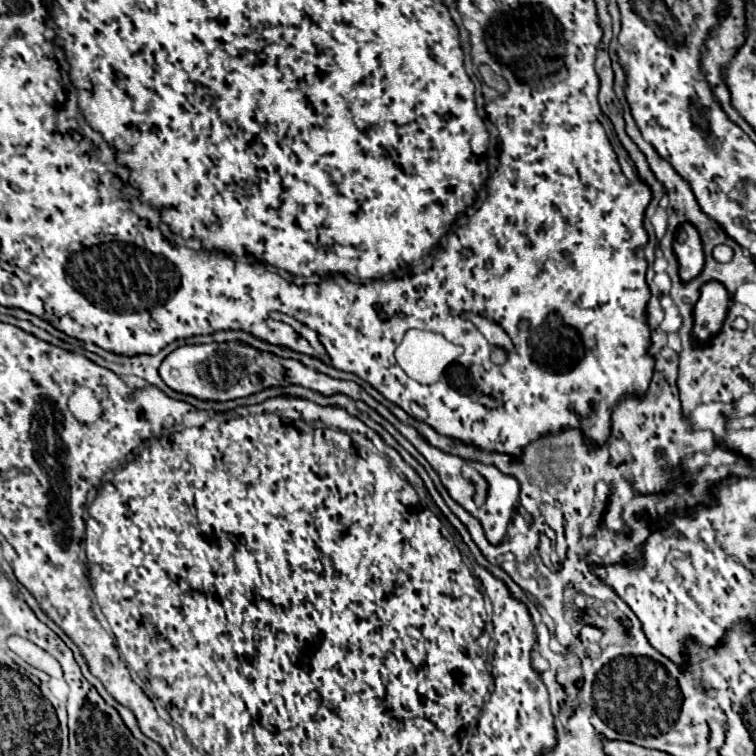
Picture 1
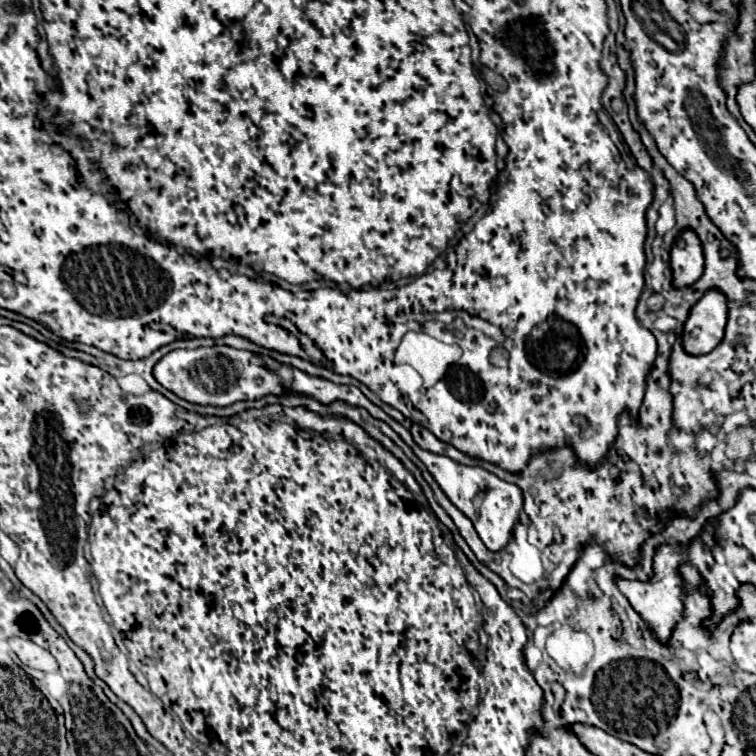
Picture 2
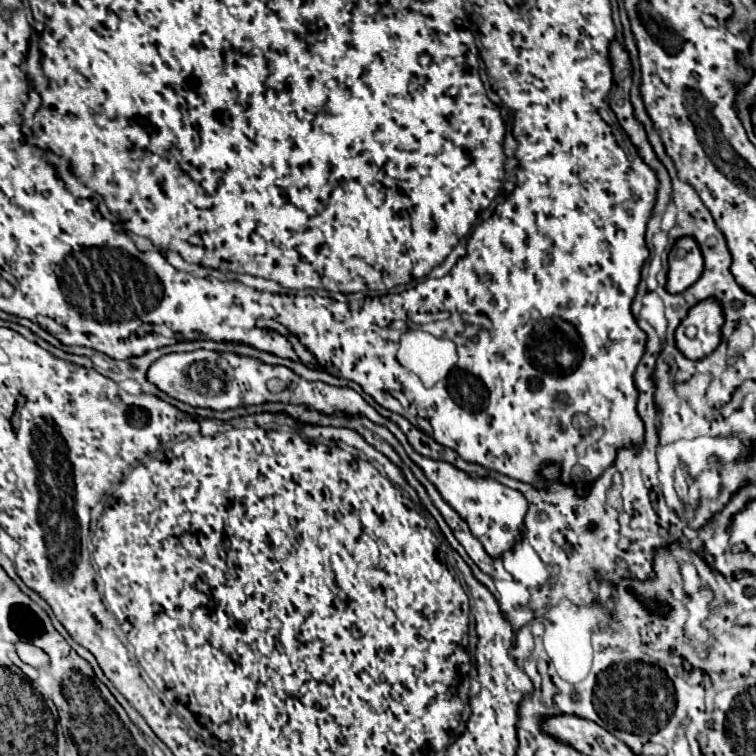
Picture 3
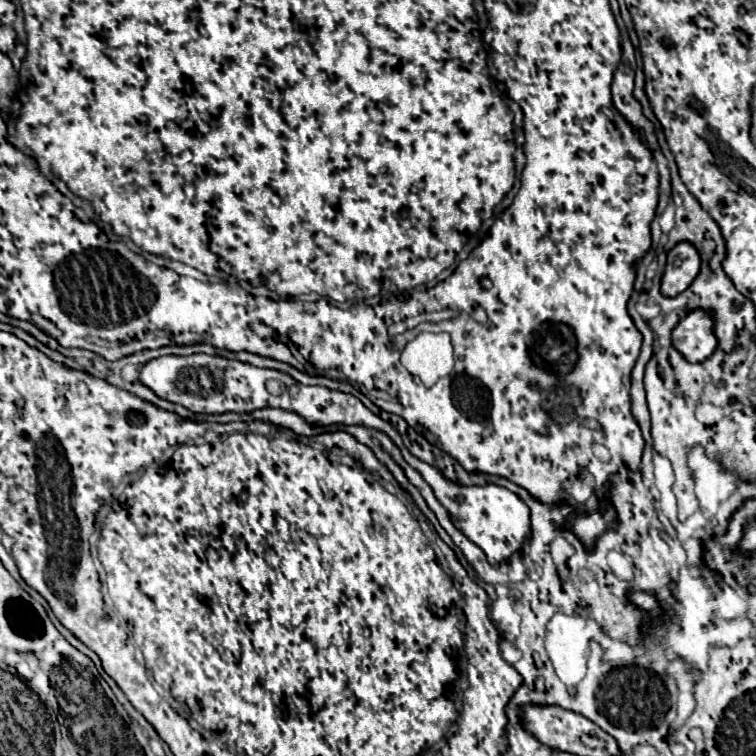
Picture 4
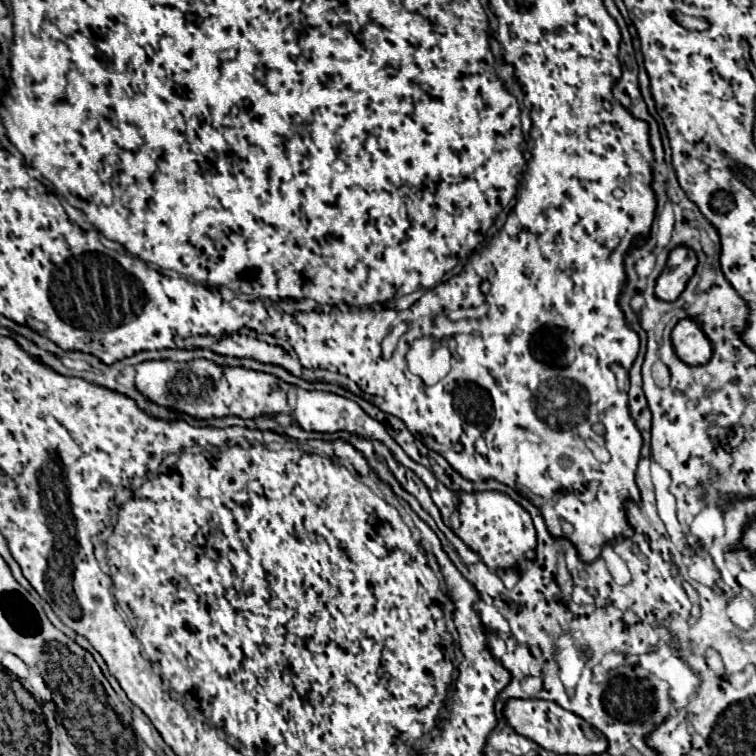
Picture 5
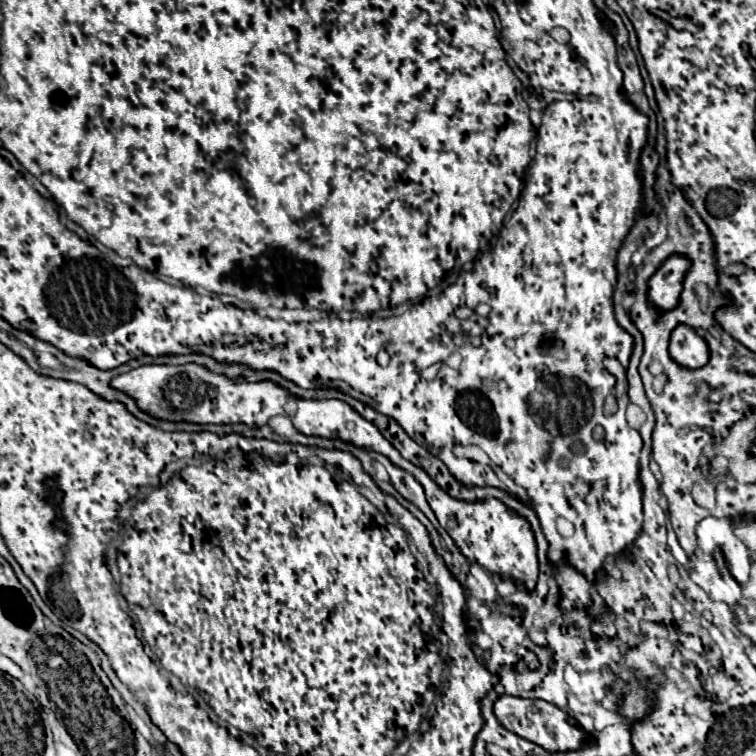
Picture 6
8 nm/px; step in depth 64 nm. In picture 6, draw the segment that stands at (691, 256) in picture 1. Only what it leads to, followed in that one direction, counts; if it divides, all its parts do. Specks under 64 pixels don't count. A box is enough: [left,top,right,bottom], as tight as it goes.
[648,256,688,310]

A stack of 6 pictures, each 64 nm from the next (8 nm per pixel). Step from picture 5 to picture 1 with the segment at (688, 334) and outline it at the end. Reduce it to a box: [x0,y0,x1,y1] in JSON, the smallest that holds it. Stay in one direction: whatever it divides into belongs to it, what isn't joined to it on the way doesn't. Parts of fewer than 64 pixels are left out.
[694,280,730,342]

